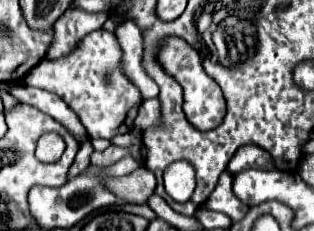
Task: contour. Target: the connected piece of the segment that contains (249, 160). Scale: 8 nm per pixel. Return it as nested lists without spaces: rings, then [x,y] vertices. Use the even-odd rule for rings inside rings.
[[[241,146],[241,150],[237,150],[237,154],[231,158],[227,172],[235,176],[241,170],[249,170],[249,168],[273,168],[273,160],[265,150],[257,146]]]

